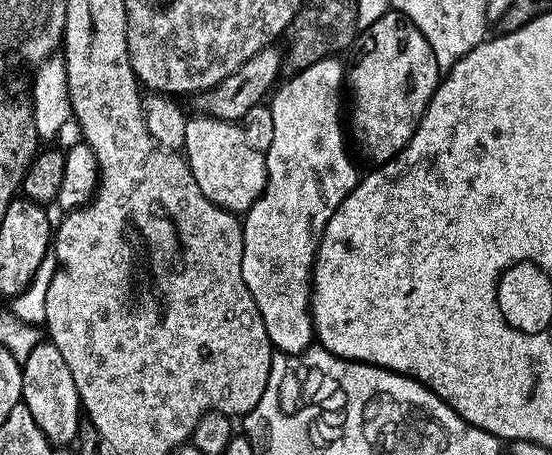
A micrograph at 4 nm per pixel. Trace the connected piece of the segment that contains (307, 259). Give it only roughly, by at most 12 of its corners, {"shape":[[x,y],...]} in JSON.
{"shape":[[344,65],[273,90],[244,283],[280,353],[311,348],[328,219],[357,187]]}

